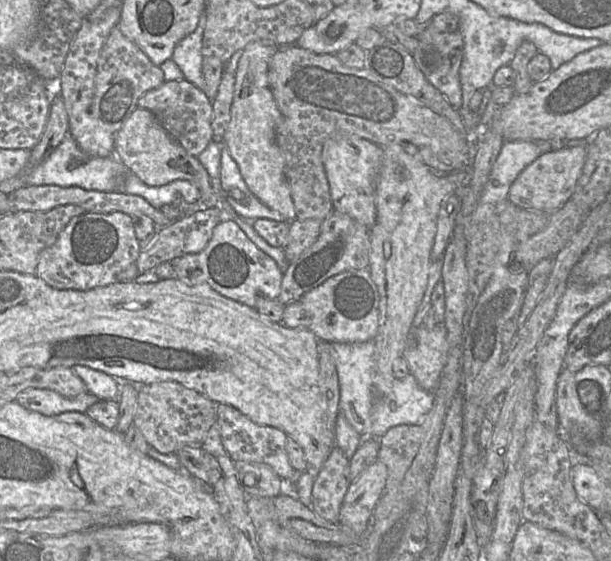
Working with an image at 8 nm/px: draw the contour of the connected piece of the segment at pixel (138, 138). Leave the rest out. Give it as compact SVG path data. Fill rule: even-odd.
M137 108L115 133L114 140L116 157L145 184L163 186L175 180L188 180L200 190L203 208L220 207L219 194L212 184L213 178L197 157L190 155L169 135L151 111Z

